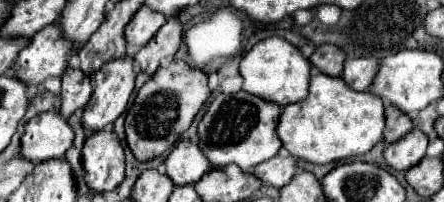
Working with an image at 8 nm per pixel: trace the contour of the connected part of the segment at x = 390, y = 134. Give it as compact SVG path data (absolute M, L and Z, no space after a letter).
M391 104L385 108L385 118L387 118L387 126L385 126L385 142L387 144L397 142L399 138L403 138L413 128L411 118Z

